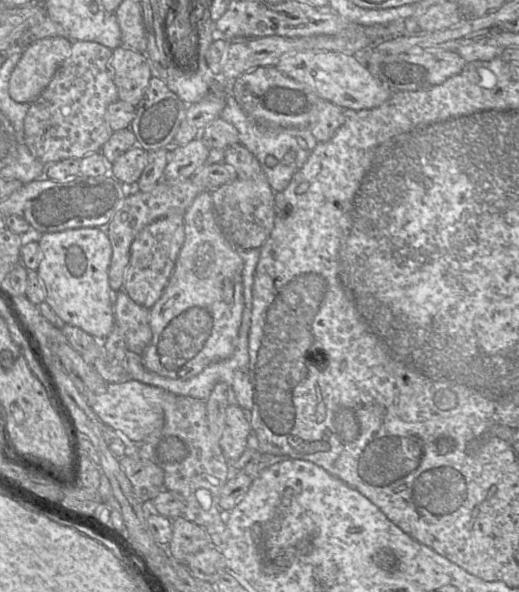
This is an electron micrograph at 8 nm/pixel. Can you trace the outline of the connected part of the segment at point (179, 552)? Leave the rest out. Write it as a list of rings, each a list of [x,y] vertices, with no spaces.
[[[183,516],[172,520],[172,539],[166,546],[172,558],[183,562],[189,554],[212,545],[210,537],[204,528],[188,521]]]

